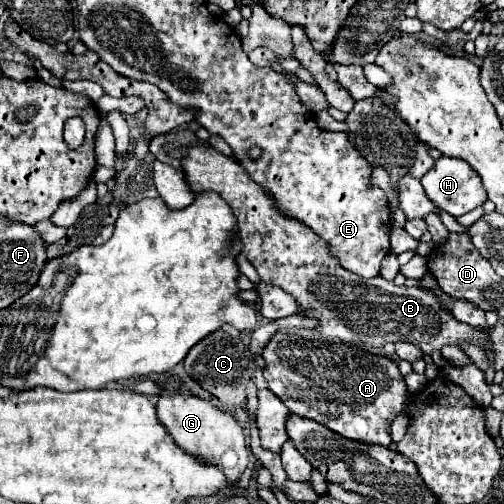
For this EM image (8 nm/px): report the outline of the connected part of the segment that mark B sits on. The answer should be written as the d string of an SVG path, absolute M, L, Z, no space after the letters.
M196 144L184 156L182 168L188 184L196 192L212 190L228 202L238 220L236 236L242 242L242 254L256 268L260 282L286 290L302 308L304 316L318 320L314 330L324 332L324 338L364 348L380 348L386 342L410 342L424 354L442 350L448 344L472 344L482 350L492 344L486 330L454 320L432 290L422 286L398 286L382 276L366 280L344 270L330 252L328 242L298 218L282 214L272 196L248 176L238 160L216 152L212 146Z

